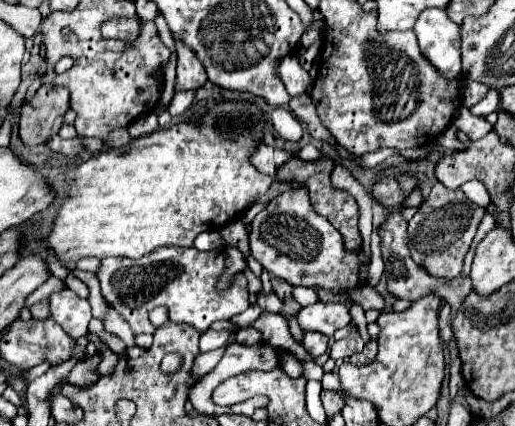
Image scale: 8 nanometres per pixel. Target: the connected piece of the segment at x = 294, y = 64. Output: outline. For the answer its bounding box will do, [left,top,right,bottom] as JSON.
[275,52,313,98]

